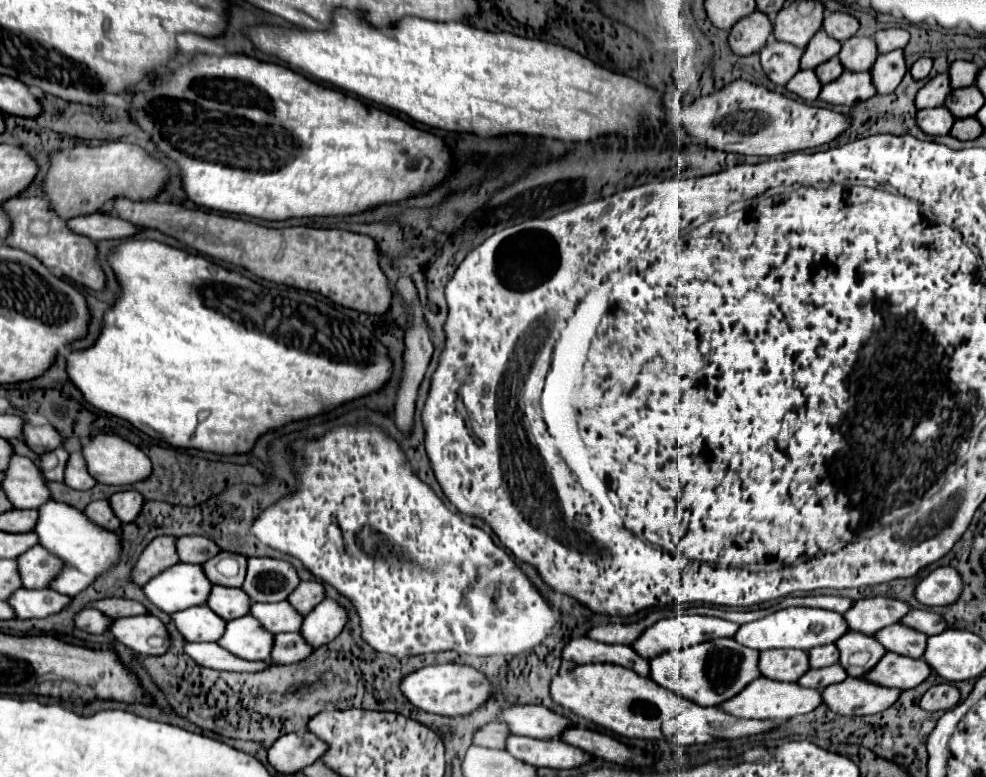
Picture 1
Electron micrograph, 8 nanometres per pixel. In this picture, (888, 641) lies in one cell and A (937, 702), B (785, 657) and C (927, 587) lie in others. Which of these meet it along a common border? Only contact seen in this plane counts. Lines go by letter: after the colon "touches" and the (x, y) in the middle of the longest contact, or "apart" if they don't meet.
A: apart
B: apart
C: apart

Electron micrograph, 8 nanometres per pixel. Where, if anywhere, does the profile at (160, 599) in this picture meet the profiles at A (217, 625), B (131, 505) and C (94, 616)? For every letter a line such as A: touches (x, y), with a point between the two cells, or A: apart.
A: touches (188, 607)
B: apart
C: apart

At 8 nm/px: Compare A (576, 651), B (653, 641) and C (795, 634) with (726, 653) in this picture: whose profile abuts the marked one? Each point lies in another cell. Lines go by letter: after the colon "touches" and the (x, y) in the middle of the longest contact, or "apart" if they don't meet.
A: touches (649, 668)
B: touches (691, 645)
C: touches (745, 645)

